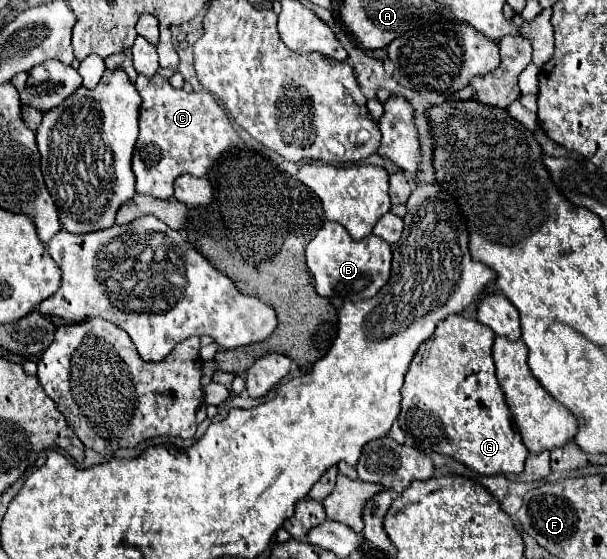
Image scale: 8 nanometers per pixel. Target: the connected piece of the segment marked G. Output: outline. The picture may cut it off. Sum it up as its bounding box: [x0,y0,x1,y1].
[398,314,528,476]

